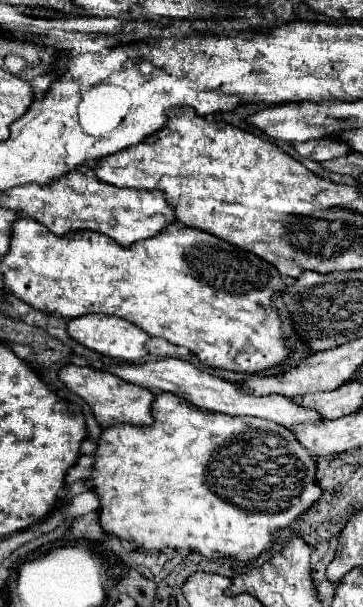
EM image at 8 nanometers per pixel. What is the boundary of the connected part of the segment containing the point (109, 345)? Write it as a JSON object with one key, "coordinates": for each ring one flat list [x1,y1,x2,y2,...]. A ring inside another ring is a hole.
{"coordinates":[[85,314,79,318,71,318,67,324,67,332,73,340,77,340,79,344,103,354,103,356,111,356,123,362,139,362,149,354,147,342,149,342,149,334,145,334,143,330,139,330,135,324,125,322,125,318,119,316,105,316,105,314]]}

